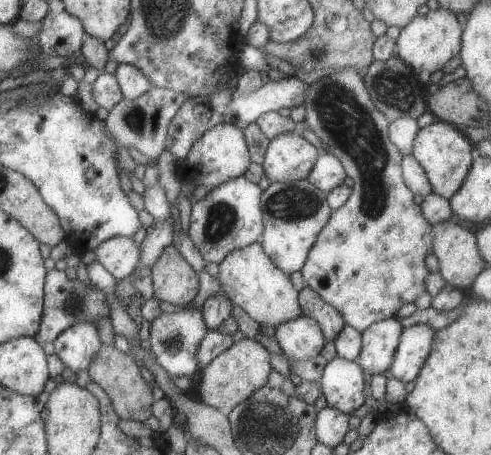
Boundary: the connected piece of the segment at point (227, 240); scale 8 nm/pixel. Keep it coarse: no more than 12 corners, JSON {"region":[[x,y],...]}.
{"region":[[238,176],[191,206],[206,263],[260,242],[259,184]]}

